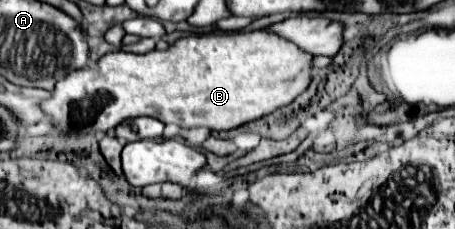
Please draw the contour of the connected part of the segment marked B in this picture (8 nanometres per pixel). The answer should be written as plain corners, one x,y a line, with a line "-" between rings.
247,31
247,33
209,33
191,35
175,41
167,51
151,51
145,55
115,51
99,59
97,79
91,67
71,71
65,79
57,81
53,95
41,101
45,117
61,129
63,135
77,133
87,135
91,131
111,131
117,123
125,119
135,119
141,115
155,117
165,125
162,137
170,139
180,134
181,129
207,127
211,131
227,131
249,121
261,119
275,109
289,105
299,93
303,93
311,81
311,55
299,51
291,41
267,31

